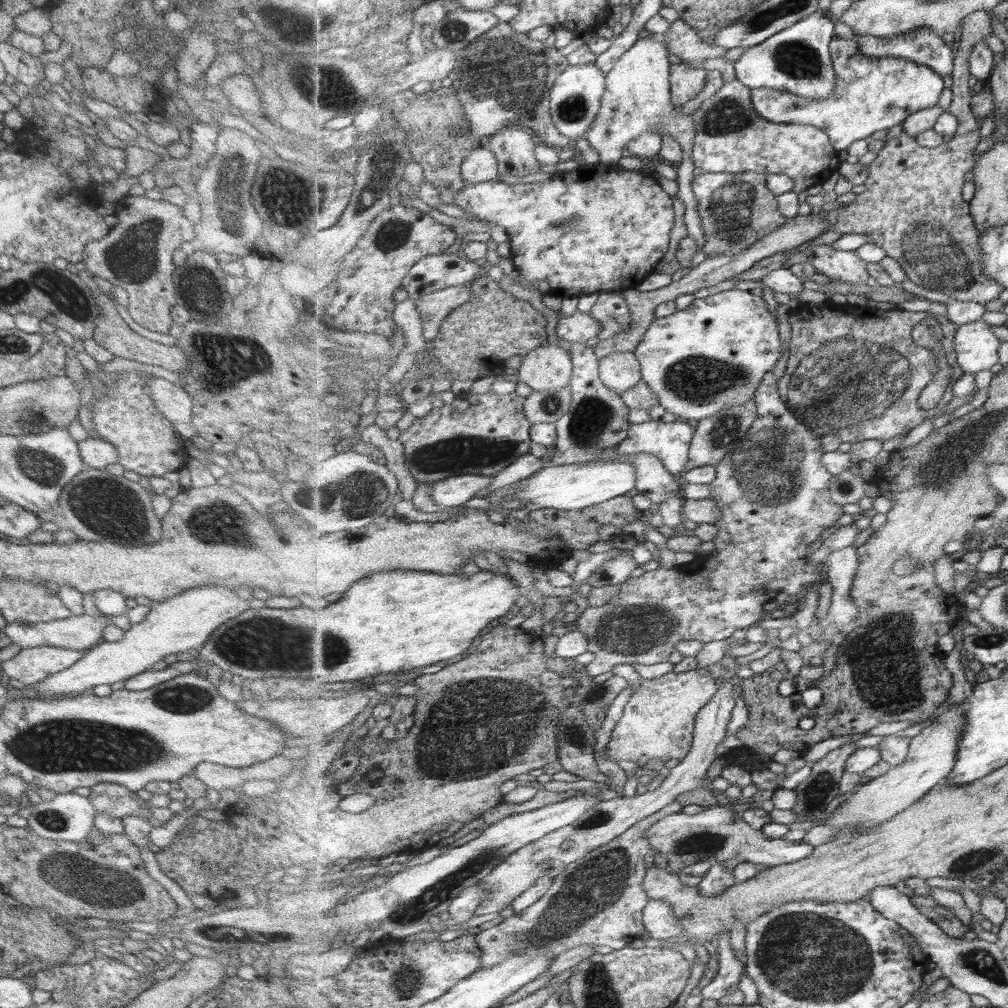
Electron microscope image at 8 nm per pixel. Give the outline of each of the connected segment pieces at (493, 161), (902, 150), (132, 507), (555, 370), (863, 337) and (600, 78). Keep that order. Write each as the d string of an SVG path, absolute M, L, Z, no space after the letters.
M486 144L473 149L462 162L462 177L469 186L496 181L499 174L496 154Z
M977 11L964 18L962 35L954 57L955 71L951 86L953 99L947 110L959 119L958 131L941 147L929 148L921 146L916 137L904 130L897 137L886 141L877 156L866 168L869 178L864 182L866 189L856 195L845 207L835 207L832 211L823 212L828 220L828 230L835 230L842 235L866 234L868 242L881 247L890 258L899 260L907 272L909 280L916 285L938 291L960 302L973 302L981 305L999 299L1005 290L1003 284L989 278L981 266L982 248L980 232L977 230L975 219L971 214L970 201L963 198L963 186L967 172L973 172L975 165L983 154L975 152L981 142L981 119L973 114L972 96L974 92L969 88L971 82L970 56L975 45L993 35L991 16L989 11Z
M84 468L59 493L57 506L40 510L35 516L40 521L52 522L58 530L71 530L77 541L106 542L114 545L144 548L160 539L161 523L152 509L152 492L134 481Z
M545 344L531 351L520 363L518 380L537 392L569 386L574 375L574 362L563 349Z
M827 302L822 305L811 306L808 303L803 310L792 310L788 321L792 326L790 341L790 354L784 375L778 380L778 389L782 399L797 416L811 430L820 436L833 434L839 436L843 442L850 444L868 440L891 440L895 436L906 435L915 426L923 424L925 420L933 420L945 413L947 404L956 396L954 390L949 388L941 404L931 410L923 410L919 406L921 392L937 378L937 372L941 366L937 366L937 354L933 350L927 350L925 346L915 346L911 338L911 330L926 318L937 318L943 324L945 330L945 348L949 352L949 360L955 366L960 367L958 354L954 351L953 337L959 329L944 312L931 314L927 312L906 312L899 310L875 311L852 307L851 304L834 304Z
M596 63L585 65L570 65L565 73L562 73L556 80L552 88L551 95L551 113L556 127L567 138L585 138L590 131L593 121L600 112L601 101L604 98L604 92L607 90L608 74L601 71Z

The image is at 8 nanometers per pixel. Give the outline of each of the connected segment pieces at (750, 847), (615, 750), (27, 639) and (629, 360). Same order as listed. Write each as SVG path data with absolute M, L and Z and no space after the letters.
M707 807L704 811L689 816L689 814L671 814L653 824L646 831L646 838L650 840L652 848L666 858L668 866L673 872L682 872L686 866L708 860L716 863L731 858L738 858L740 862L752 862L767 868L789 864L807 858L814 847L801 841L784 840L782 837L771 839L750 826L734 807Z
M703 667L680 673L670 671L654 679L642 680L612 730L612 739L606 746L607 757L615 762L632 761L639 768L655 759L667 764L685 758L692 751L697 714L713 700L720 684L735 675L726 668L722 676L714 676L708 667Z
M82 614L81 616L71 616L59 620L36 623L12 622L2 626L1 630L14 645L20 649L30 649L36 646L50 646L67 650L78 650L79 652L88 651L92 646L99 643L101 631L109 624L109 616L103 614L99 617L91 617Z
M634 352L613 353L600 359L600 377L621 395L642 381L642 366Z

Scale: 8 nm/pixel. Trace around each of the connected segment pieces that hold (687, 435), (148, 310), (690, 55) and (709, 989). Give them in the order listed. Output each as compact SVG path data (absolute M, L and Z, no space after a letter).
M649 421L643 424L633 424L628 431L628 437L617 448L614 448L614 451L623 456L638 455L639 453L654 454L663 461L665 468L671 474L679 475L680 472L688 470L690 446L695 433L695 424L686 421Z
M127 194L114 200L113 214L117 224L110 227L103 238L84 246L81 262L93 277L125 291L127 312L135 323L151 332L167 335L172 325L169 309L179 303L172 284L172 252L181 242L193 238L193 224L182 215L179 206L143 195Z
M681 17L671 23L669 30L662 37L668 50L679 58L679 62L691 67L702 67L707 58L723 57L728 48L705 42L698 32Z
M722 930L718 934L718 961L719 970L715 978L705 986L699 993L701 997L712 998L720 1001L721 998L738 991L740 987L743 969L747 973L747 962L741 962L730 943L730 930Z

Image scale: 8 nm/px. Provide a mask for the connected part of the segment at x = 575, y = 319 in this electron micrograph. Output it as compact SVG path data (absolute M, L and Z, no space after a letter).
M576 311L568 318L561 318L556 326L556 335L568 343L586 343L598 338L603 325L593 315Z

